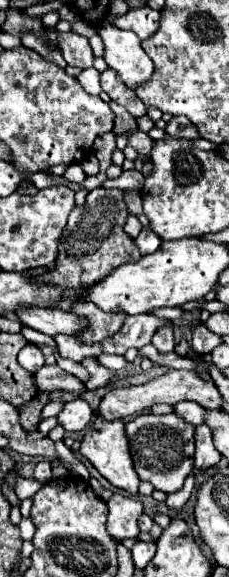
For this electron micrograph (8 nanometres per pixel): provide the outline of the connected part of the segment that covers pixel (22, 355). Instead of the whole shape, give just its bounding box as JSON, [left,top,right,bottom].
[18,345,44,373]

